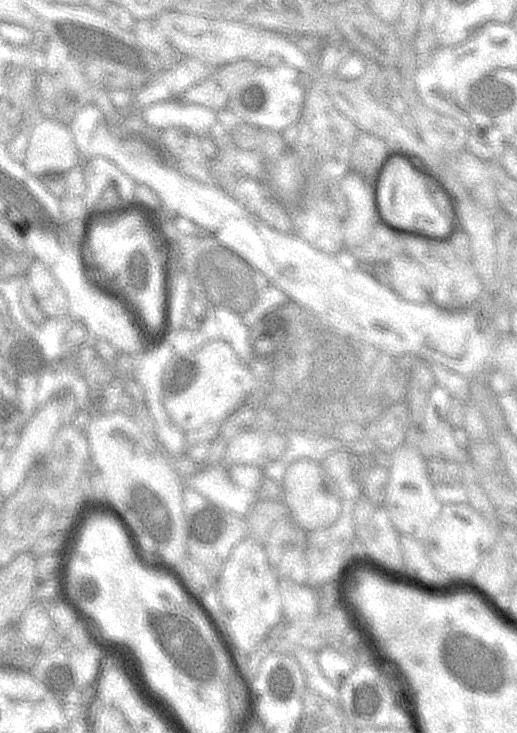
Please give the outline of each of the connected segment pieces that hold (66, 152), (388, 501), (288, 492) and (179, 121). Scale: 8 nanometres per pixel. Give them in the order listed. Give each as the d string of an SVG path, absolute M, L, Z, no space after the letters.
M41 119L30 128L29 143L22 162L28 173L33 176L61 174L81 162L66 123L57 119Z
M403 444L393 453L390 480L384 506L396 529L401 534L409 534L423 541L439 516L442 508L433 491L434 484L427 472L427 460L415 448Z
M309 458L296 460L288 467L282 485L282 500L289 508L290 516L306 532L326 528L338 519L341 501L327 489L320 462Z
M177 98L156 102L138 110L141 119L160 131L169 127L185 127L193 134L208 136L217 121L216 110Z

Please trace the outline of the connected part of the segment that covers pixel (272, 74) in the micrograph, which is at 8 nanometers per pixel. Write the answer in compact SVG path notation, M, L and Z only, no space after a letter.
M261 66L232 88L224 108L242 118L247 124L281 132L294 124L302 112L306 99L305 79L306 73L295 67Z

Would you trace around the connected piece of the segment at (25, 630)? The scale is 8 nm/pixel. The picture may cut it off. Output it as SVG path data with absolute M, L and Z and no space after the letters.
M33 602L23 613L16 626L26 643L34 648L40 648L52 622L48 611L39 602Z

